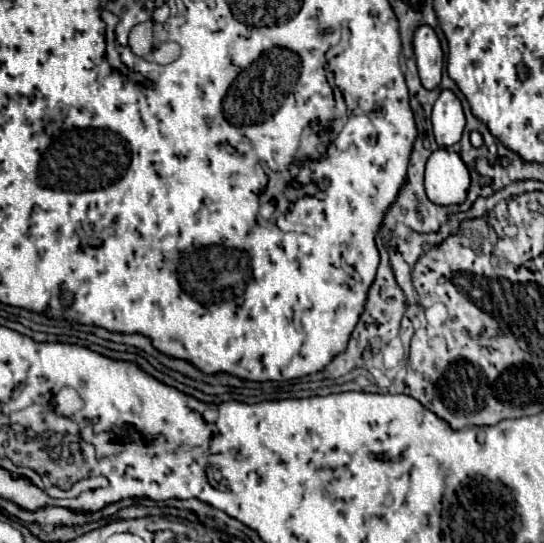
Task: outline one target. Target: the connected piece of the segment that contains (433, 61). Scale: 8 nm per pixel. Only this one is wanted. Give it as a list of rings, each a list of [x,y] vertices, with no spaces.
[[[427,25],[419,27],[413,39],[413,49],[421,85],[425,85],[425,89],[437,89],[443,71],[443,49],[435,31]]]

